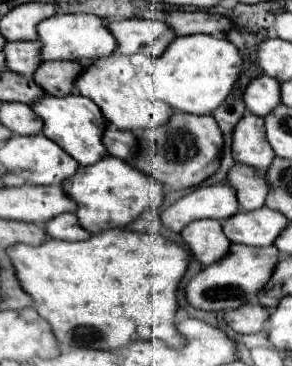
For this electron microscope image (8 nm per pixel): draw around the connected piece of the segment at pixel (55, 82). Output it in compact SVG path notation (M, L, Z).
M41 62L33 80L51 96L67 96L73 92L71 82L79 74L79 66L79 62Z

